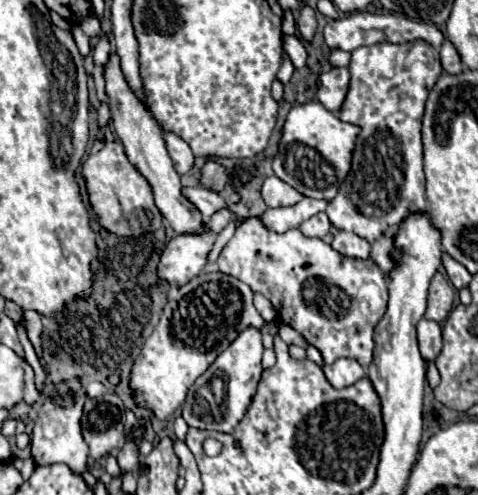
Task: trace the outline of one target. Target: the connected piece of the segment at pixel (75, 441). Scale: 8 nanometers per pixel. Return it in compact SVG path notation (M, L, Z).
M64 380L56 386L56 392L66 398L66 402L50 402L50 396L44 400L36 424L34 424L34 434L32 434L32 456L36 458L36 464L54 464L54 462L64 462L68 464L76 474L86 472L86 458L88 458L88 444L84 442L82 436L82 408L86 402L86 392L82 388L82 380Z

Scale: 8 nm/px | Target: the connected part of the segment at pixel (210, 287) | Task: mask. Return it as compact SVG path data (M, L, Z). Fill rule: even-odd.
M204 272L196 278L192 278L188 284L180 286L178 290L172 290L168 296L168 302L162 310L156 330L146 340L146 344L132 368L130 388L134 390L136 404L150 408L160 420L172 416L182 406L192 382L208 370L208 366L218 358L218 354L222 354L238 338L240 332L244 332L248 326L256 326L256 330L264 328L266 322L256 312L256 308L252 304L252 296L254 296L254 292L244 282L240 282L232 276L226 276L222 272Z

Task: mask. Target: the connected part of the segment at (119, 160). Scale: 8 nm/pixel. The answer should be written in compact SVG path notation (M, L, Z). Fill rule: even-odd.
M106 142L100 152L90 154L82 164L82 176L86 182L90 206L104 230L120 236L140 236L162 226L162 214L152 200L150 184L128 162L120 142Z

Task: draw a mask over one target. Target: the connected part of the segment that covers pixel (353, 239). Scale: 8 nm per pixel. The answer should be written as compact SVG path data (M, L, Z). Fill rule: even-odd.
M334 230L332 248L342 256L350 256L350 258L368 258L370 254L370 244L364 238L344 230Z

